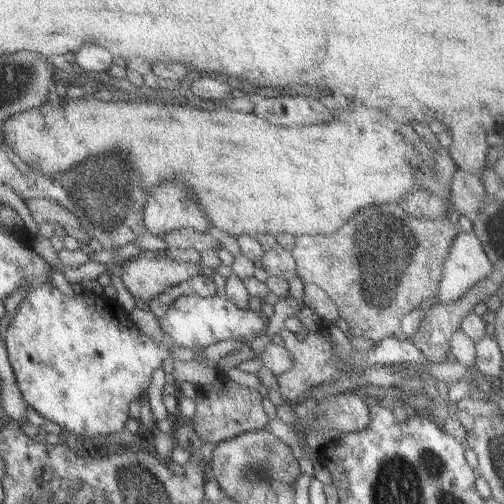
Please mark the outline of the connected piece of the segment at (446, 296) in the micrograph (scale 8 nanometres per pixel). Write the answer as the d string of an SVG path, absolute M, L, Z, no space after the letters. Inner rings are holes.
M459 231L445 250L441 266L442 272L436 293L438 301L435 304L451 303L453 300L458 300L466 291L470 291L476 283L487 278L491 268L492 265L483 253L479 240L471 232Z

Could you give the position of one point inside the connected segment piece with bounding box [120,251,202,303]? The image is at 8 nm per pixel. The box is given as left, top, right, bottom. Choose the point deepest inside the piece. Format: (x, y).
(146, 276)

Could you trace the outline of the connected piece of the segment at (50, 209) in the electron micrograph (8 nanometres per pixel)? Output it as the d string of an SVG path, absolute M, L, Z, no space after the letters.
M42 197L28 199L25 203L31 218L35 221L35 225L53 223L53 225L60 226L68 236L77 242L87 243L91 238L81 227L77 218L59 204L50 202Z

